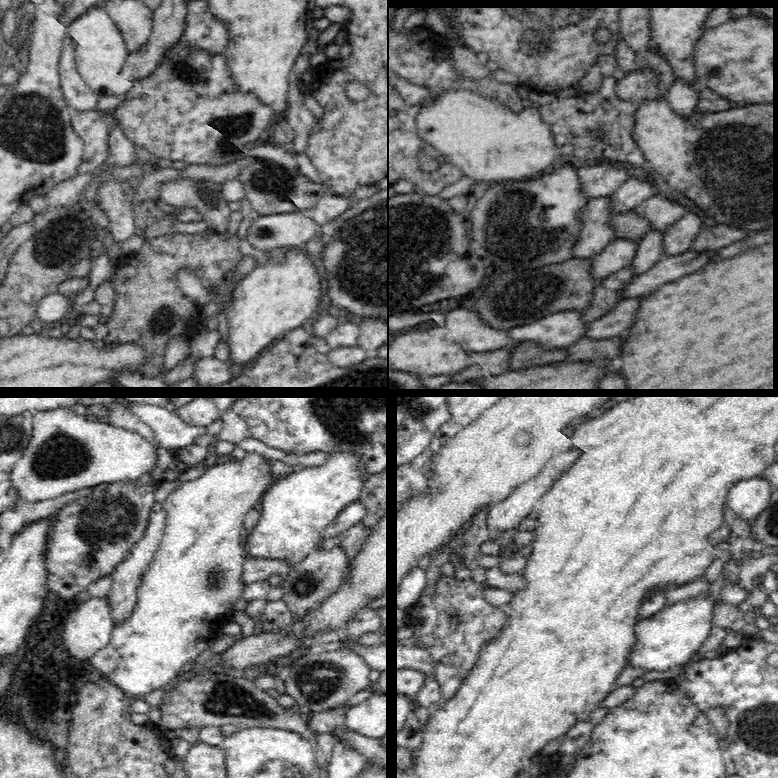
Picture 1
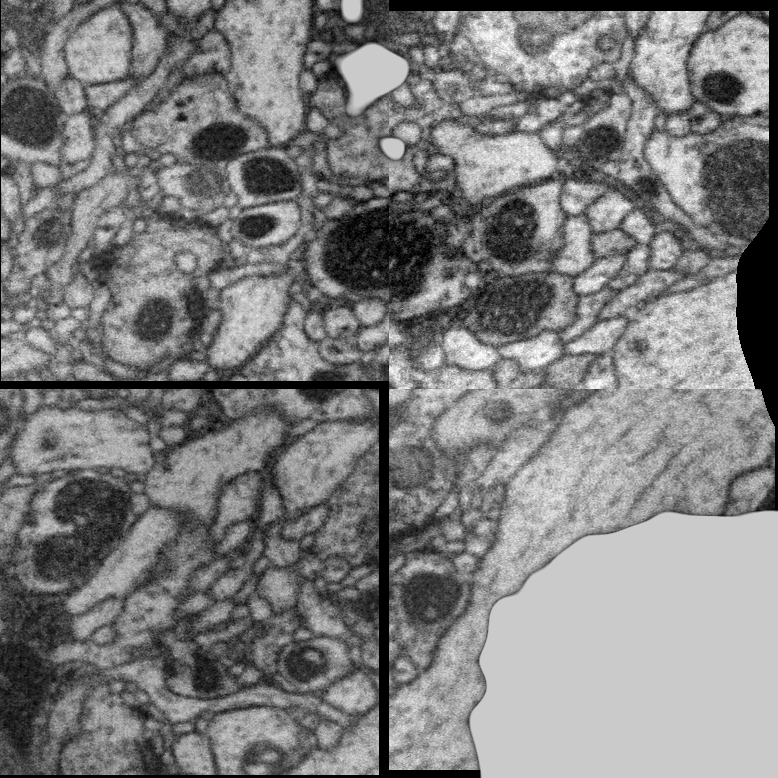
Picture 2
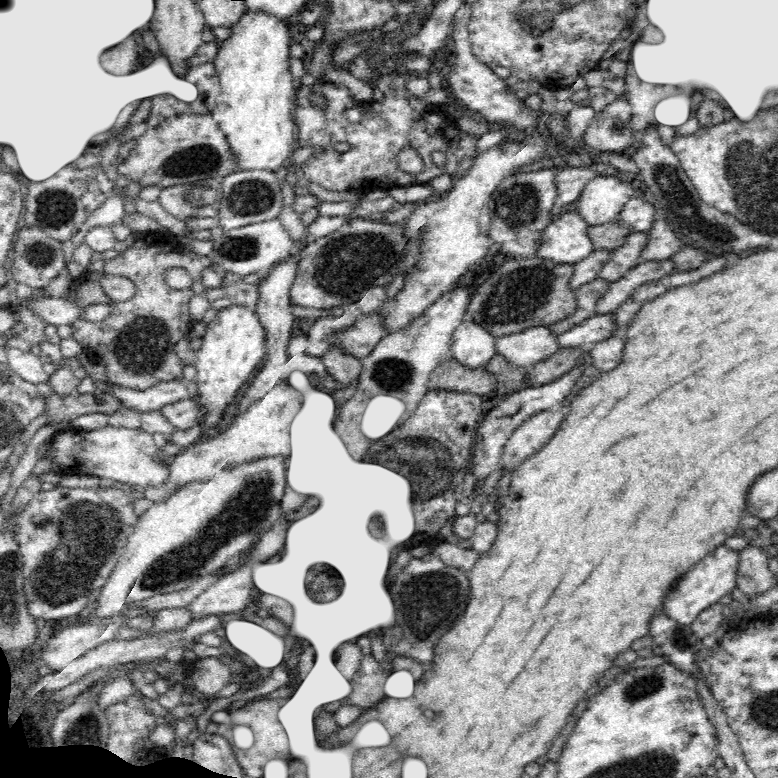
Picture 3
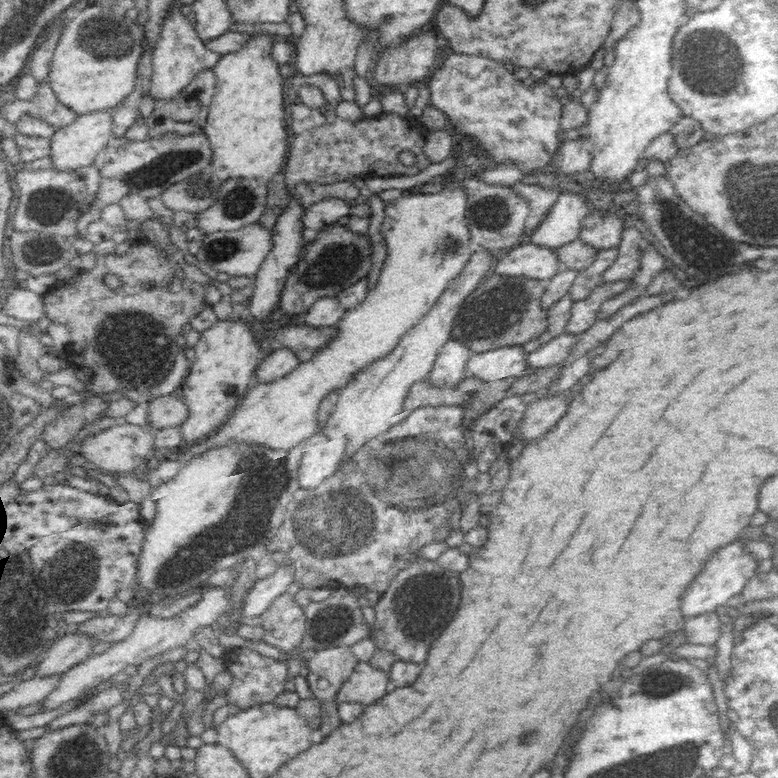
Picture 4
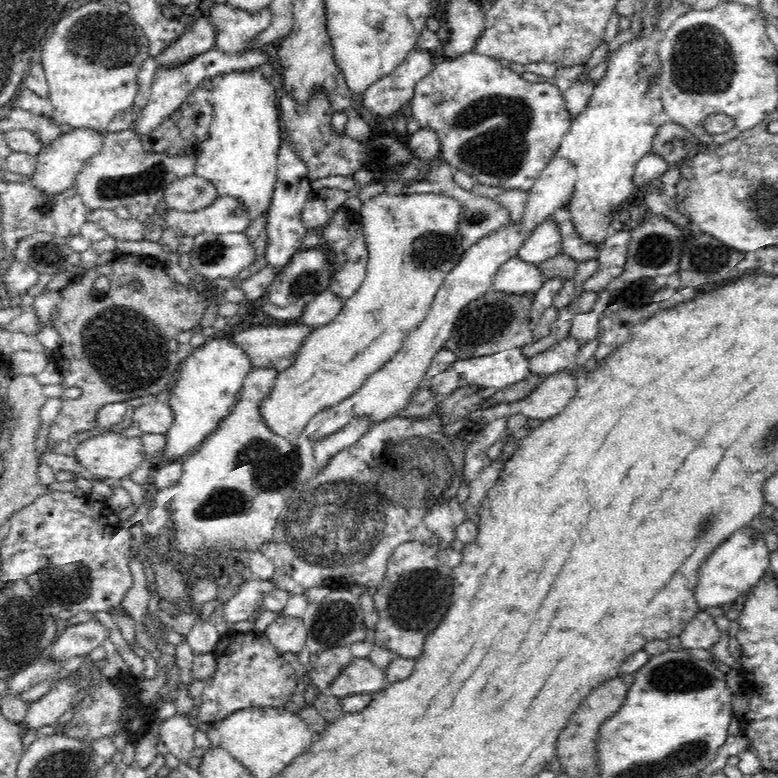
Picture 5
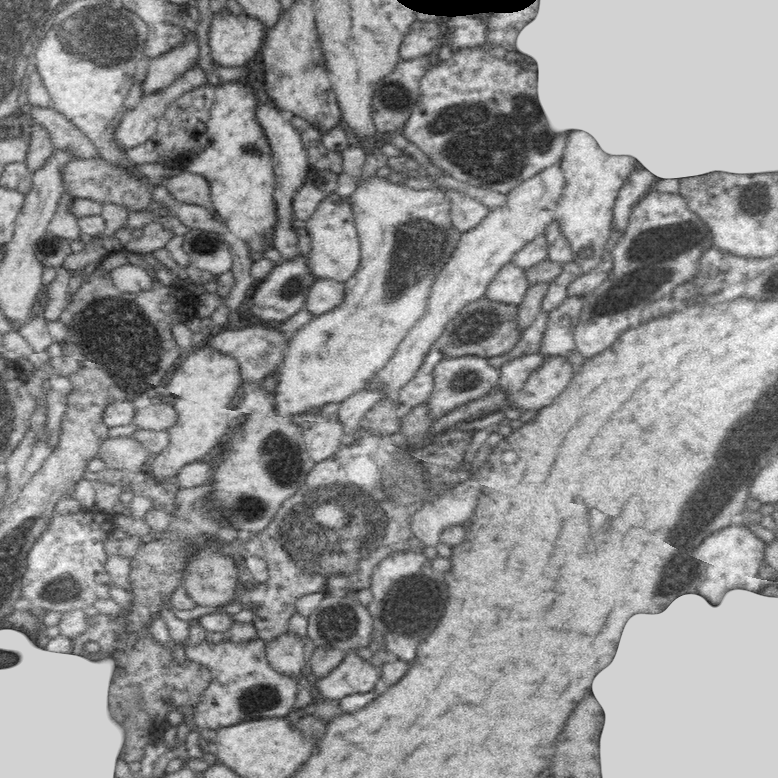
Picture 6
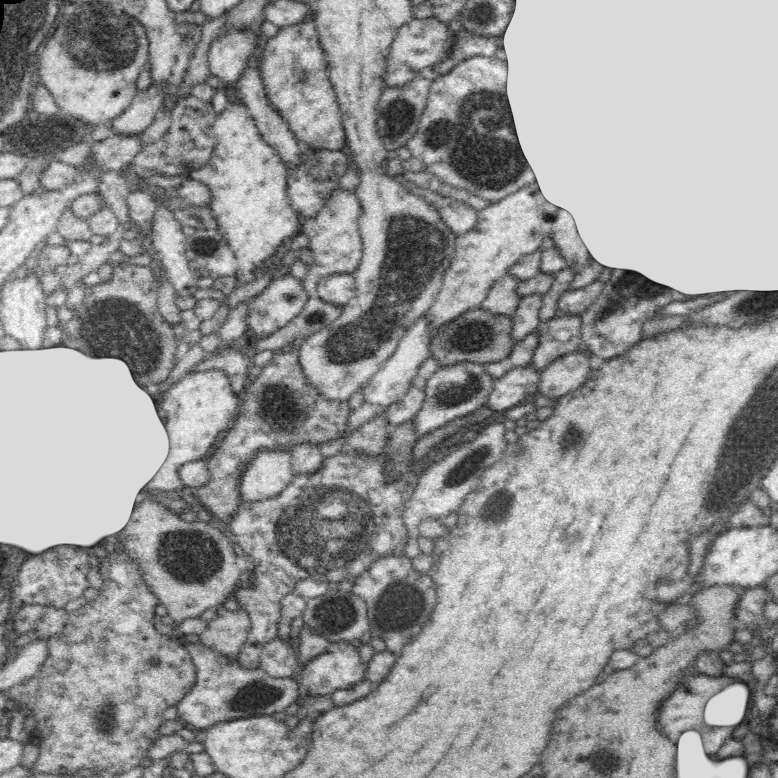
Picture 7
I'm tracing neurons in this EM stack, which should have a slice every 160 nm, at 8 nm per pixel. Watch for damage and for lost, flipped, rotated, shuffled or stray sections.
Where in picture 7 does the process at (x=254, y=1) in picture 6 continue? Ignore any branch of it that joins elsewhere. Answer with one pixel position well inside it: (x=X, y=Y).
(x=283, y=12)

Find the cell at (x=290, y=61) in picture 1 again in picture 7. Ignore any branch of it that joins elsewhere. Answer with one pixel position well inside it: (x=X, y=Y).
(x=249, y=184)

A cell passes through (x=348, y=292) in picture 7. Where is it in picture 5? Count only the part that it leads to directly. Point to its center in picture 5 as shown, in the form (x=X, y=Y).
(x=321, y=311)

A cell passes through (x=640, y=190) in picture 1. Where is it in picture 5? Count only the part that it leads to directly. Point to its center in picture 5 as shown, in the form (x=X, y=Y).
(x=544, y=243)

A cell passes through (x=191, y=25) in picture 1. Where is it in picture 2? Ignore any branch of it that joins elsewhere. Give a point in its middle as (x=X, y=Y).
(x=213, y=55)

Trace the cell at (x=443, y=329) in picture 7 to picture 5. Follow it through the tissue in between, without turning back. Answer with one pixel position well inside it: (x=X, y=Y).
(x=496, y=324)

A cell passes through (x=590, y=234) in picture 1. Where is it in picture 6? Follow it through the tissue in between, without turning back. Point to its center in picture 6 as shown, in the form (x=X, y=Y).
(x=509, y=287)

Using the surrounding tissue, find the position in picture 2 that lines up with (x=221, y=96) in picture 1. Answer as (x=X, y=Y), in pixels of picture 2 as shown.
(x=233, y=97)

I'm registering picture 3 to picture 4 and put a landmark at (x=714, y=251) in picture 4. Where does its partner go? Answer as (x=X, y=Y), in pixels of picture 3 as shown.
(x=728, y=241)

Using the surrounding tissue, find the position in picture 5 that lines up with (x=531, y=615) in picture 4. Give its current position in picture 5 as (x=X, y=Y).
(x=531, y=614)

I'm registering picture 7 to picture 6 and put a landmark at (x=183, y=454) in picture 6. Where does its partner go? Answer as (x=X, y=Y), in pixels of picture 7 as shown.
(x=175, y=452)

